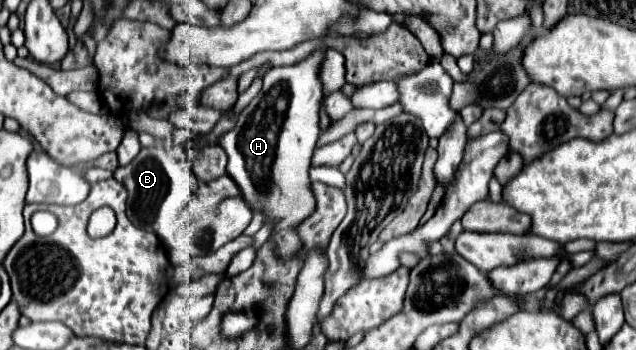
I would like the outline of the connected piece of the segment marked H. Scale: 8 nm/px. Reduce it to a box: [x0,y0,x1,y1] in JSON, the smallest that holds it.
[217,53,323,259]

